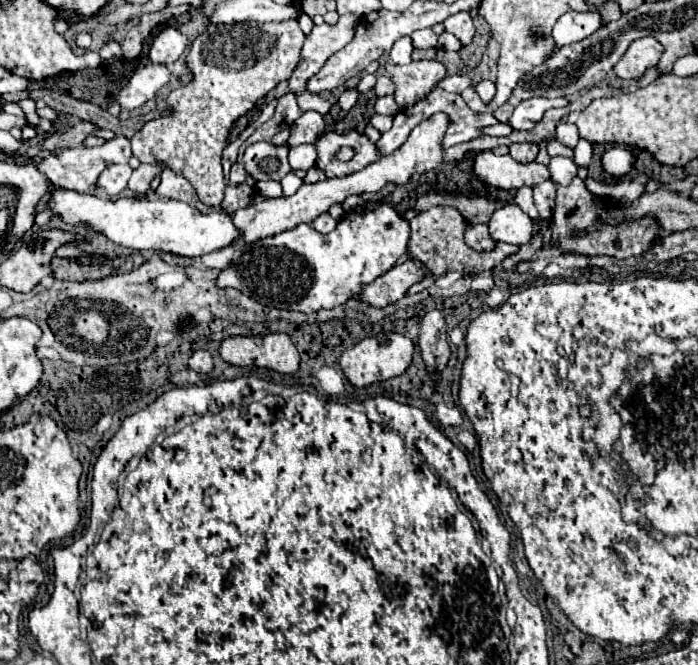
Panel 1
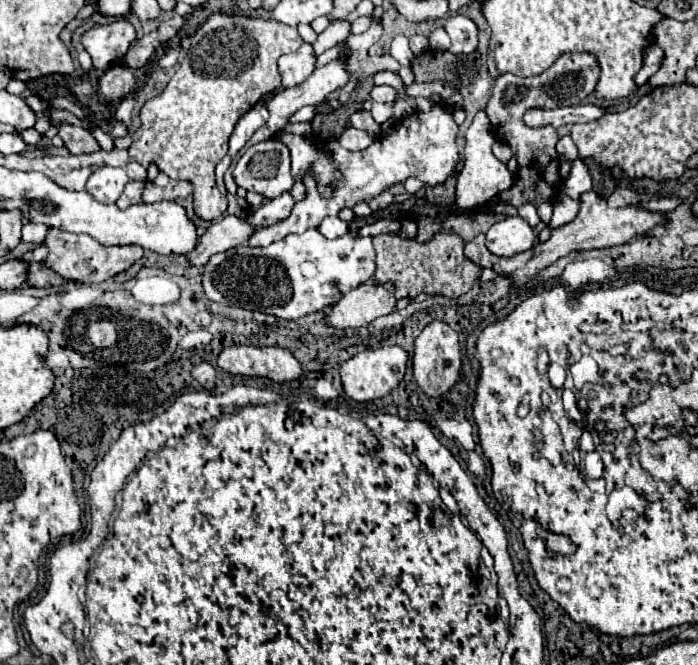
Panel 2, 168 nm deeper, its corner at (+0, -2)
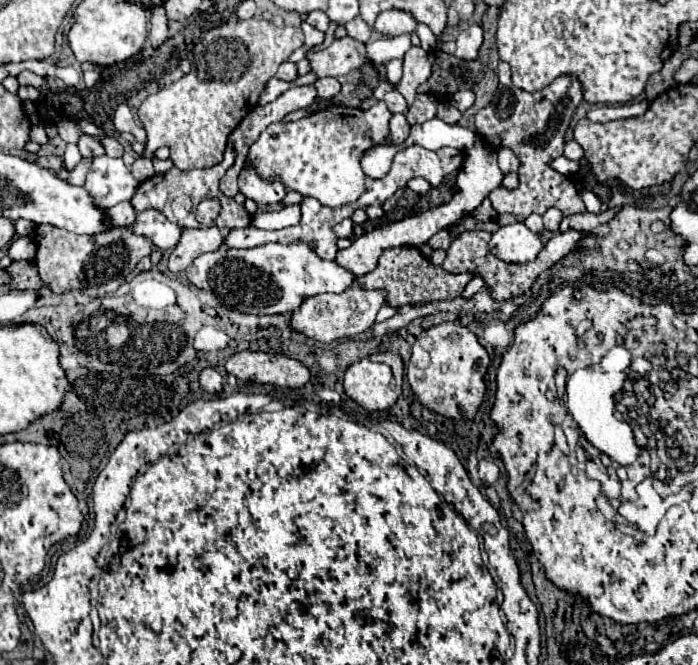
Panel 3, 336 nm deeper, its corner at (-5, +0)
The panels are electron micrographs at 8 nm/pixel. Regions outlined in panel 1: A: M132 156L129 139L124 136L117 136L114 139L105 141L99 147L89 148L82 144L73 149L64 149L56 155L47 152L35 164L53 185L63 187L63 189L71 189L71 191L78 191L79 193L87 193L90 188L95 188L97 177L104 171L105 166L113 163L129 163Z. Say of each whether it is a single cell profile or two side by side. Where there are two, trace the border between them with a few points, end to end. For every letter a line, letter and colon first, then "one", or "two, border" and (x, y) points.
A: one

